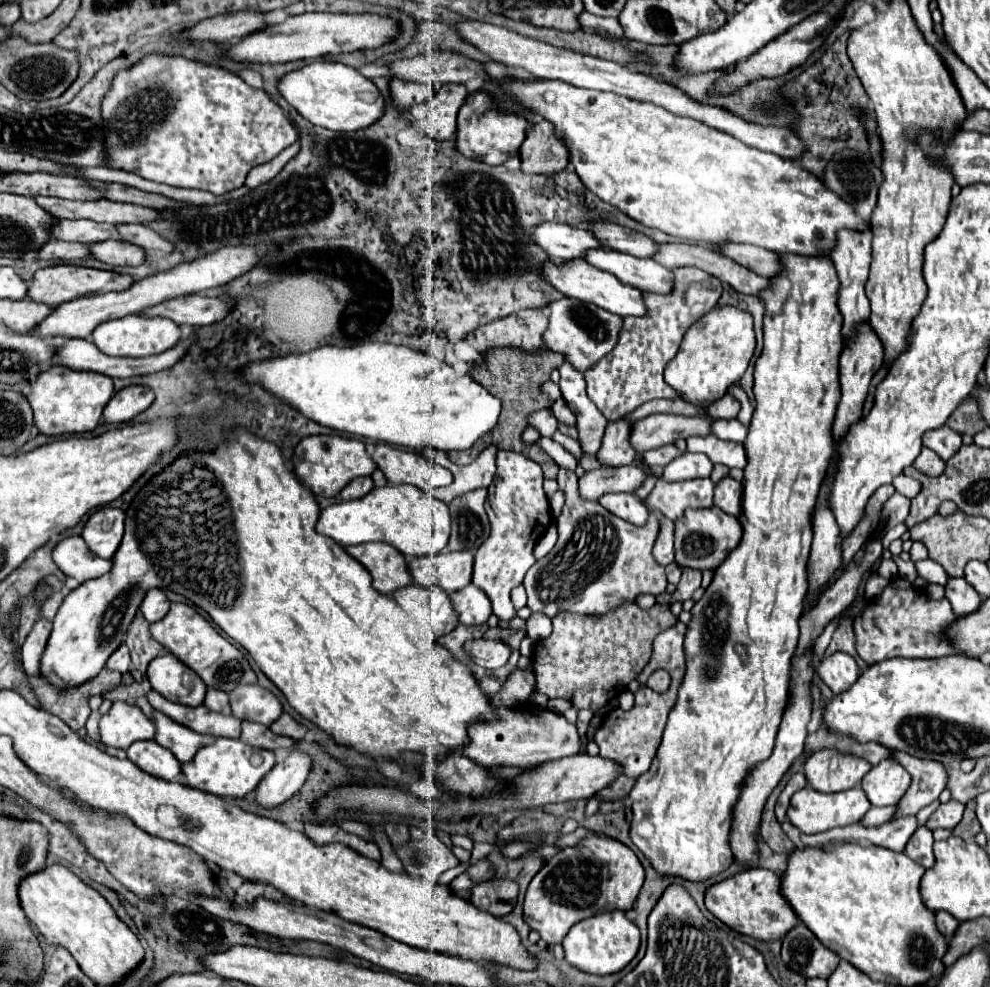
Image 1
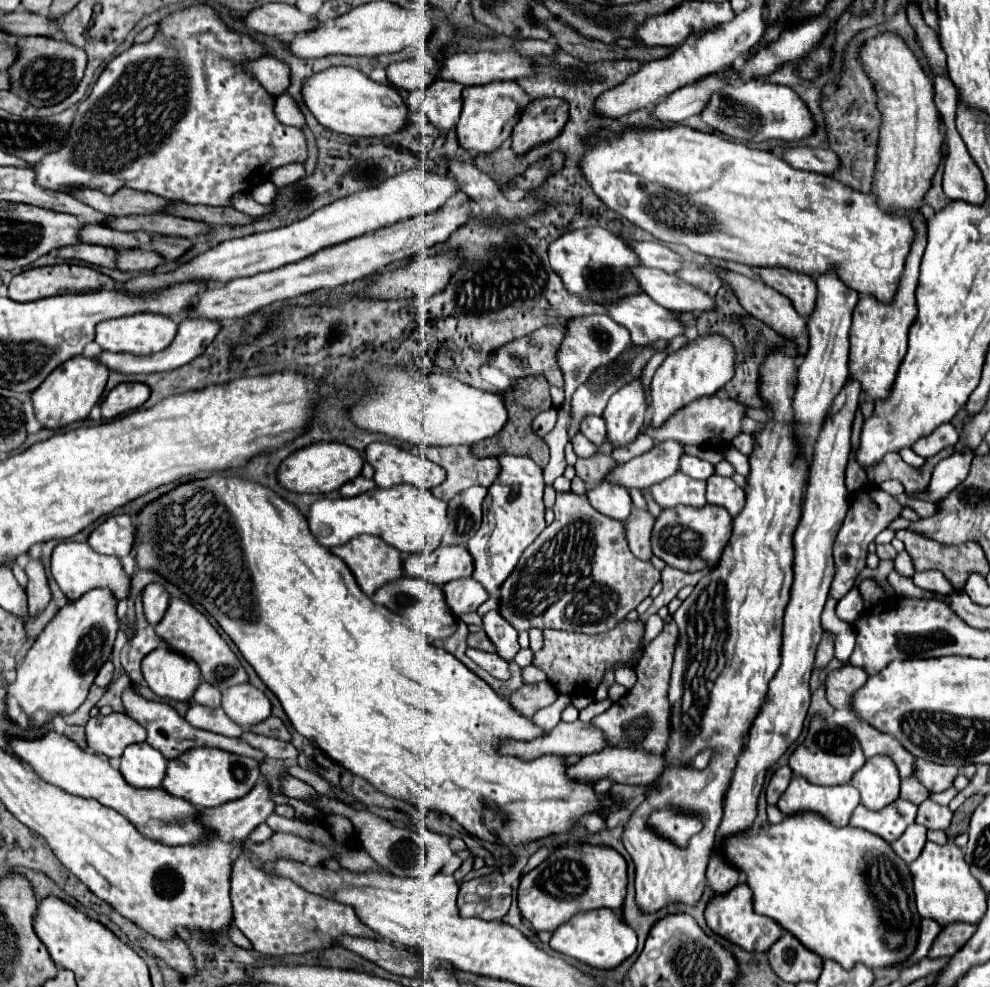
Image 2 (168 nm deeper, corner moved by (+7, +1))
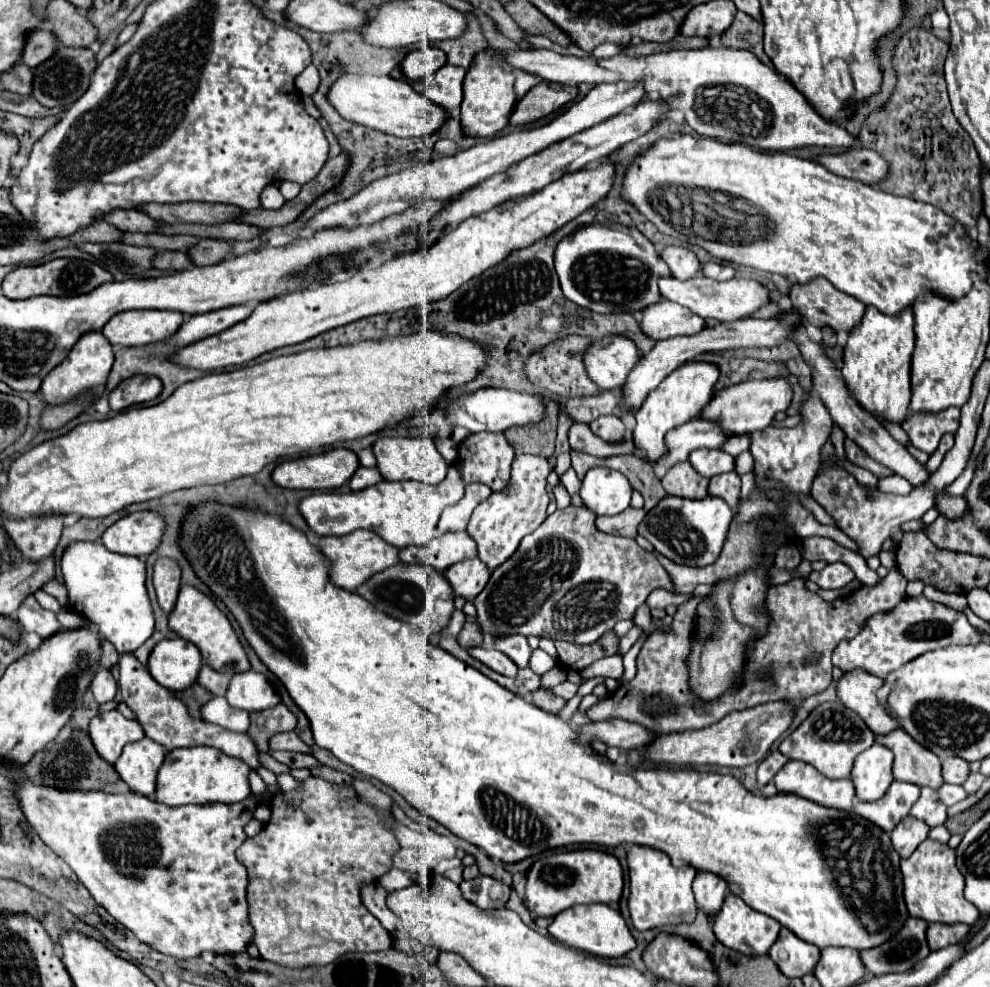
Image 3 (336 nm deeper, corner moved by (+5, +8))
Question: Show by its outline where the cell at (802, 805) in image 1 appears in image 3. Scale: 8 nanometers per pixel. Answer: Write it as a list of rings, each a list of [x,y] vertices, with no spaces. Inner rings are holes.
[[[788,761],[774,777],[778,793],[792,793],[814,803],[836,807],[842,811],[852,809],[854,785],[850,779],[826,779],[812,765],[802,761]]]

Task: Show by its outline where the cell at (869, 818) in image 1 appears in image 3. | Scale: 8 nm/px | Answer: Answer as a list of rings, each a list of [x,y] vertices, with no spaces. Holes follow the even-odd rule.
[[[948,783],[938,789],[938,795],[940,795],[940,801],[942,801],[944,805],[948,805],[948,807],[952,807],[952,805],[956,805],[958,801],[966,799],[966,791],[964,791],[962,787],[958,787],[958,785],[948,785]]]

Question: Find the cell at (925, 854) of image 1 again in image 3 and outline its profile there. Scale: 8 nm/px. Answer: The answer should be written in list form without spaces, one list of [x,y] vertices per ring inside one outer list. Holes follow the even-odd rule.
[[[908,815],[890,833],[892,847],[900,857],[910,857],[916,851],[916,847],[928,837],[928,831],[930,827],[924,821],[918,821]]]

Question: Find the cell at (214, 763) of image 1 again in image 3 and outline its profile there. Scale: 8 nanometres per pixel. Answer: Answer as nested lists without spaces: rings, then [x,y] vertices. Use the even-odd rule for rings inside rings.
[[[186,747],[174,749],[166,755],[158,773],[156,795],[158,803],[178,805],[208,805],[208,803],[238,803],[250,795],[248,785],[250,767],[238,759],[232,759],[212,747]]]

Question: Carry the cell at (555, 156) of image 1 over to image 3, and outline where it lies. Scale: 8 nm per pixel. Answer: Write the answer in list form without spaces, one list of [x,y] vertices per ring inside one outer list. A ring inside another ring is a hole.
[[[542,81],[540,85],[532,87],[522,101],[514,107],[514,113],[510,115],[510,125],[526,125],[540,117],[546,117],[554,109],[560,109],[562,105],[574,101],[578,95],[576,85],[564,85],[564,83],[550,83]]]

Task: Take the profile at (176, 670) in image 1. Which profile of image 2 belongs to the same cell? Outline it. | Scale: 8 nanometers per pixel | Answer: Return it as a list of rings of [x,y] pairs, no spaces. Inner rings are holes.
[[[156,648],[144,658],[142,674],[146,684],[160,698],[190,702],[200,686],[200,670],[190,658],[168,648]]]

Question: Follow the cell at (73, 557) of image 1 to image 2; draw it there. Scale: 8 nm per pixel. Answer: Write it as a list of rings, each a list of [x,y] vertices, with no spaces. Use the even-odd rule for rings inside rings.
[[[60,542],[52,552],[50,572],[68,600],[76,600],[92,588],[110,588],[118,600],[124,600],[130,590],[130,584],[122,570],[120,560],[114,556],[102,556],[94,552],[86,542]]]

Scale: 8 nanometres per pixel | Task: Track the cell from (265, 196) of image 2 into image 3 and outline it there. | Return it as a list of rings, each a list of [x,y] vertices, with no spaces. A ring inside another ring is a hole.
[[[268,185],[268,189],[262,191],[262,207],[264,209],[280,209],[284,203],[286,203],[286,199],[274,185]]]

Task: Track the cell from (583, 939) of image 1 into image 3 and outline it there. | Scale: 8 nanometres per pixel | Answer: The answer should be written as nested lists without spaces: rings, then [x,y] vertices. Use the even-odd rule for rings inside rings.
[[[600,903],[574,905],[574,907],[558,913],[554,917],[554,921],[548,925],[548,933],[556,941],[560,941],[568,947],[574,947],[574,949],[598,955],[598,957],[622,957],[636,947],[636,941],[628,929],[624,917],[618,911],[610,909],[608,905],[600,905]]]

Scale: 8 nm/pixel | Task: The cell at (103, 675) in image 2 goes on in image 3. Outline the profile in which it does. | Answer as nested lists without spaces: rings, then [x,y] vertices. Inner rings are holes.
[[[102,669],[102,671],[92,679],[92,683],[90,683],[90,691],[94,693],[96,703],[102,705],[102,703],[108,703],[108,701],[112,701],[112,699],[116,697],[118,685],[116,685],[112,673],[106,671],[106,669]]]

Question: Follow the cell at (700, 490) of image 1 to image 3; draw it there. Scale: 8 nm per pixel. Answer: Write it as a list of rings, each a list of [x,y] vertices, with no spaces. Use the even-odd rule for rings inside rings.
[[[684,461],[674,465],[662,479],[662,485],[668,495],[678,495],[678,497],[688,497],[688,499],[704,499],[708,479],[698,475],[694,467]]]

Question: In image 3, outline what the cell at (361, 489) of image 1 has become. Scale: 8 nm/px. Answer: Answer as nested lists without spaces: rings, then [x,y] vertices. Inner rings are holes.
[[[360,467],[360,469],[352,475],[352,479],[350,479],[350,489],[352,489],[352,491],[360,491],[360,489],[366,489],[366,487],[376,485],[376,483],[380,483],[380,481],[382,481],[382,475],[378,473],[376,467],[372,467],[372,469]]]

